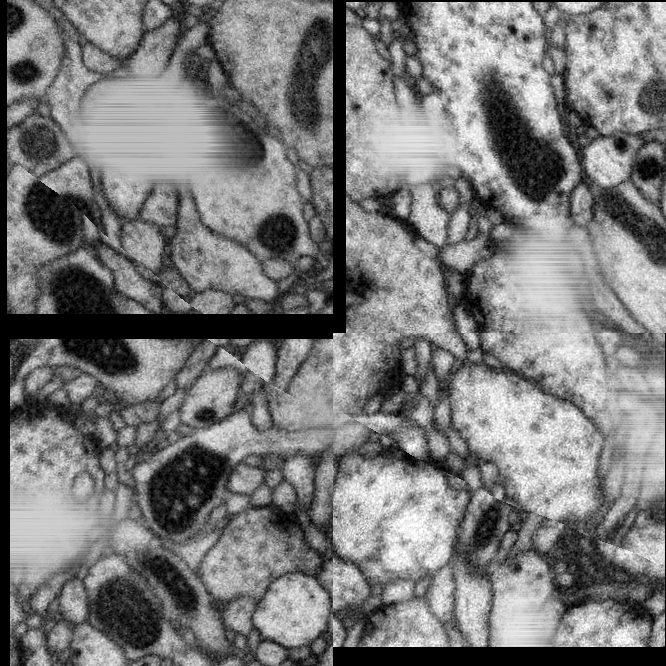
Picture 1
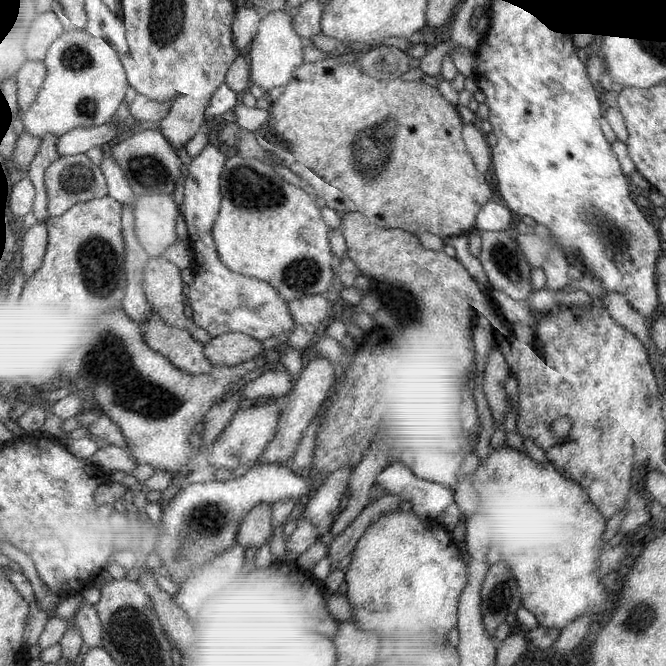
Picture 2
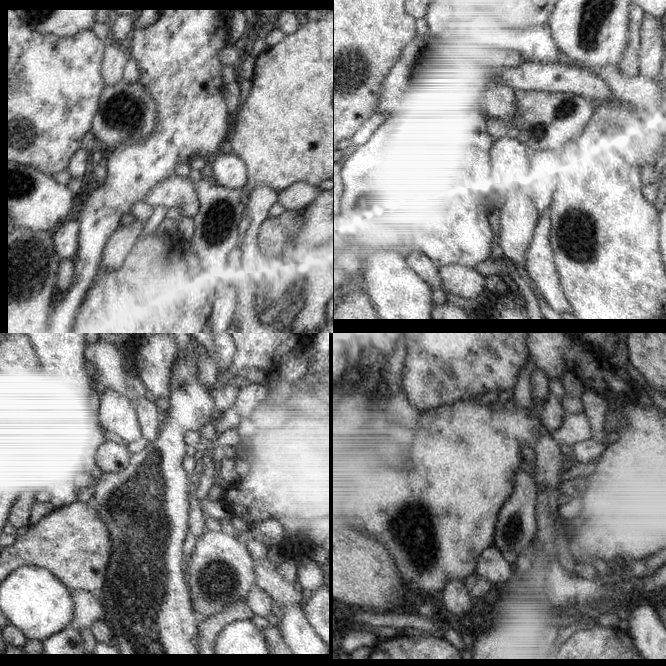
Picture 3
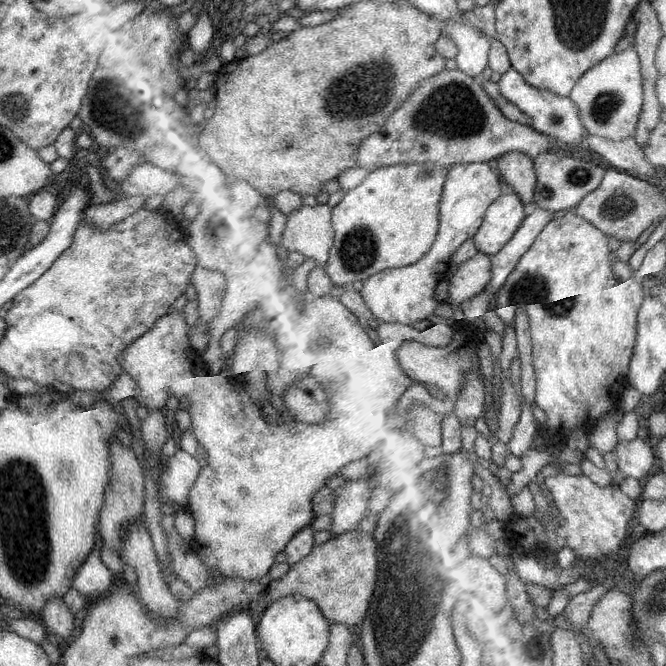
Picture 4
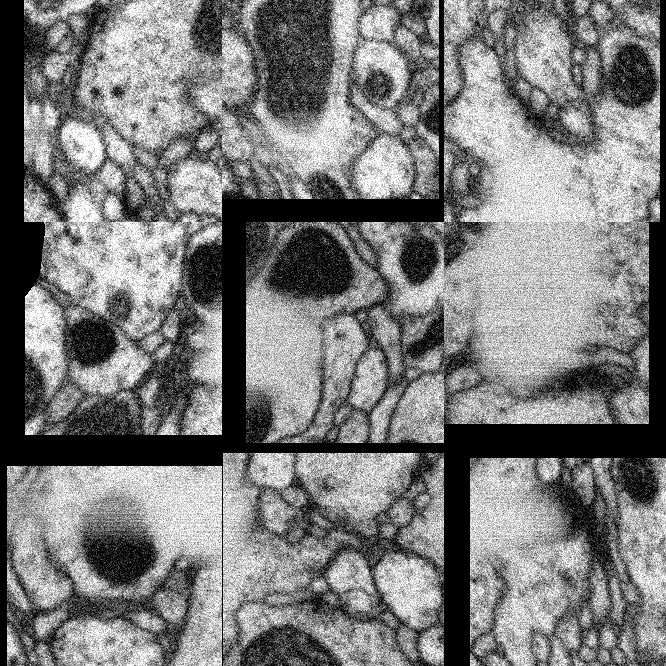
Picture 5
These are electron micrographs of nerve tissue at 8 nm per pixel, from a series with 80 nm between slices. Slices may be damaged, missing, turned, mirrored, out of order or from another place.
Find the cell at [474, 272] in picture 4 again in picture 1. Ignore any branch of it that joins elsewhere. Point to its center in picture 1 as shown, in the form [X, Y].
[144, 244]

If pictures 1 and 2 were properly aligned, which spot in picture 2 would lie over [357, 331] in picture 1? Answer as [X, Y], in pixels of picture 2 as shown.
[374, 356]

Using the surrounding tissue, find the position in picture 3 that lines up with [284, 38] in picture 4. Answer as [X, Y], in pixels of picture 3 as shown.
[301, 24]

